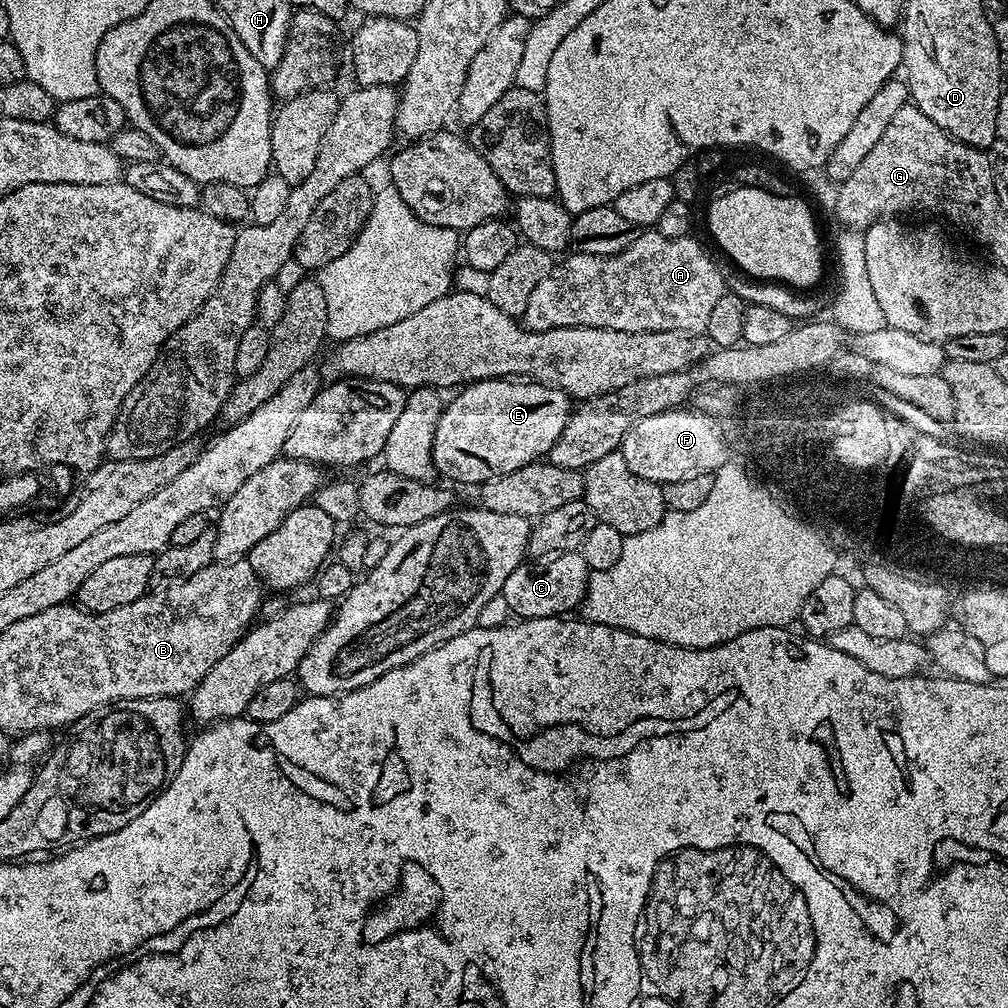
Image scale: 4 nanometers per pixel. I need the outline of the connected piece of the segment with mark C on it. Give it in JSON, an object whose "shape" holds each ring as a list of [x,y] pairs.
{"shape":[[[577,550],[574,552],[557,552],[543,562],[525,562],[520,564],[506,578],[500,595],[506,598],[506,606],[513,617],[522,620],[563,617],[571,608],[579,609],[588,590],[590,569],[586,558]]]}

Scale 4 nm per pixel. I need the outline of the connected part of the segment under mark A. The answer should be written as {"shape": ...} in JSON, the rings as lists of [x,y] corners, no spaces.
{"shape":[[[655,230],[645,231],[643,234],[637,235],[632,241],[631,246],[626,250],[622,250],[613,256],[595,256],[594,254],[586,254],[585,252],[576,252],[572,256],[565,255],[564,261],[557,263],[549,270],[548,276],[542,278],[538,282],[538,286],[534,286],[532,293],[529,294],[529,300],[526,302],[525,312],[522,317],[524,327],[529,328],[531,332],[546,332],[555,328],[609,328],[610,330],[618,330],[619,332],[694,332],[699,333],[701,330],[707,329],[708,319],[714,310],[714,306],[718,306],[718,302],[726,295],[724,288],[724,276],[716,269],[716,264],[710,257],[704,253],[704,248],[698,241],[692,240],[691,235],[682,238],[662,238],[662,234]]]}

